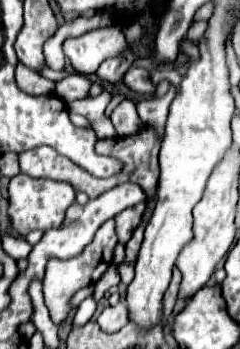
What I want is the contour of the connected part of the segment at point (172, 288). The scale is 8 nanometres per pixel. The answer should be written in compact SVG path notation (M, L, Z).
M176 266L174 267L170 285L164 294L164 309L162 309L164 321L168 321L168 319L170 319L170 315L172 315L172 309L174 309L174 303L176 303L182 279L180 271L176 268Z

